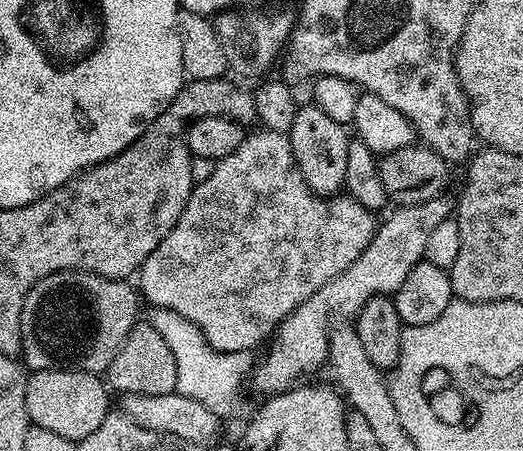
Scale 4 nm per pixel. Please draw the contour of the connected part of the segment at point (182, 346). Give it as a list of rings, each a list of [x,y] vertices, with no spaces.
[[[170,309],[152,310],[153,314],[147,317],[148,324],[163,335],[167,347],[171,347],[171,355],[175,355],[175,371],[177,372],[177,392],[187,395],[187,399],[196,399],[203,403],[203,407],[215,411],[217,416],[225,419],[227,415],[241,401],[241,388],[247,385],[255,368],[255,357],[249,351],[235,351],[221,353],[207,343],[203,331],[195,327],[183,315]]]

